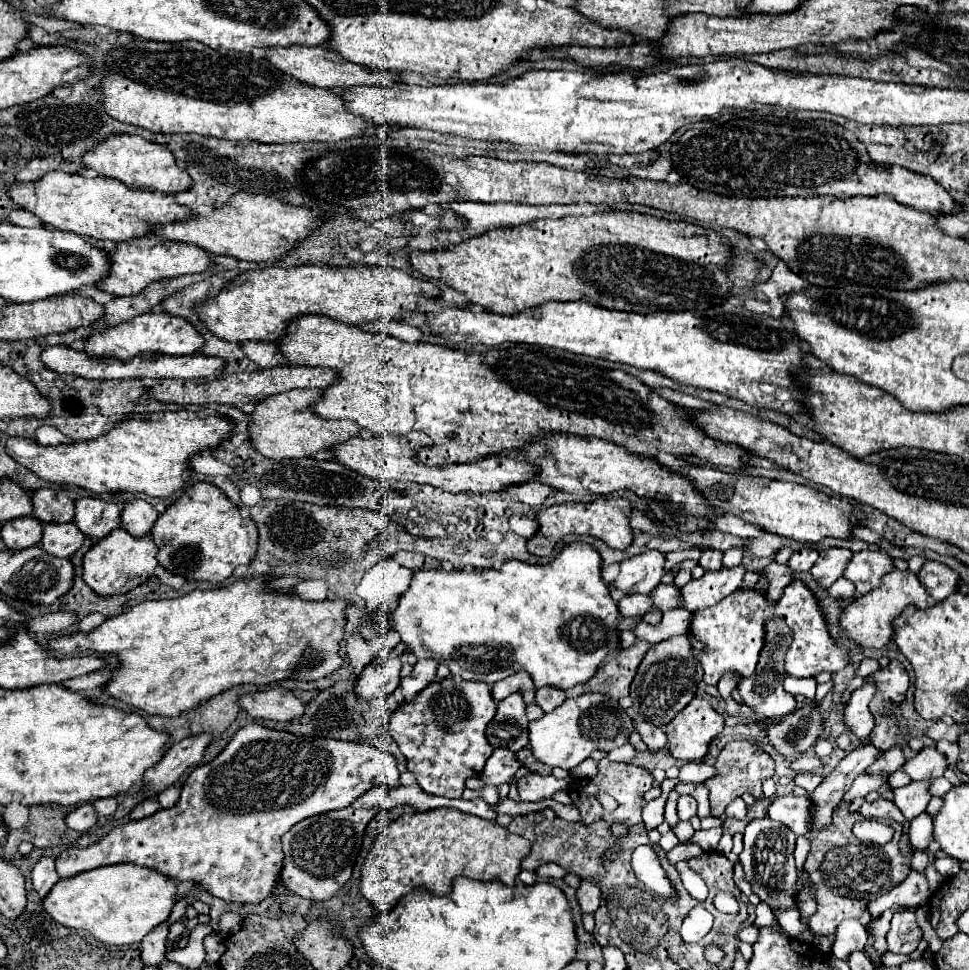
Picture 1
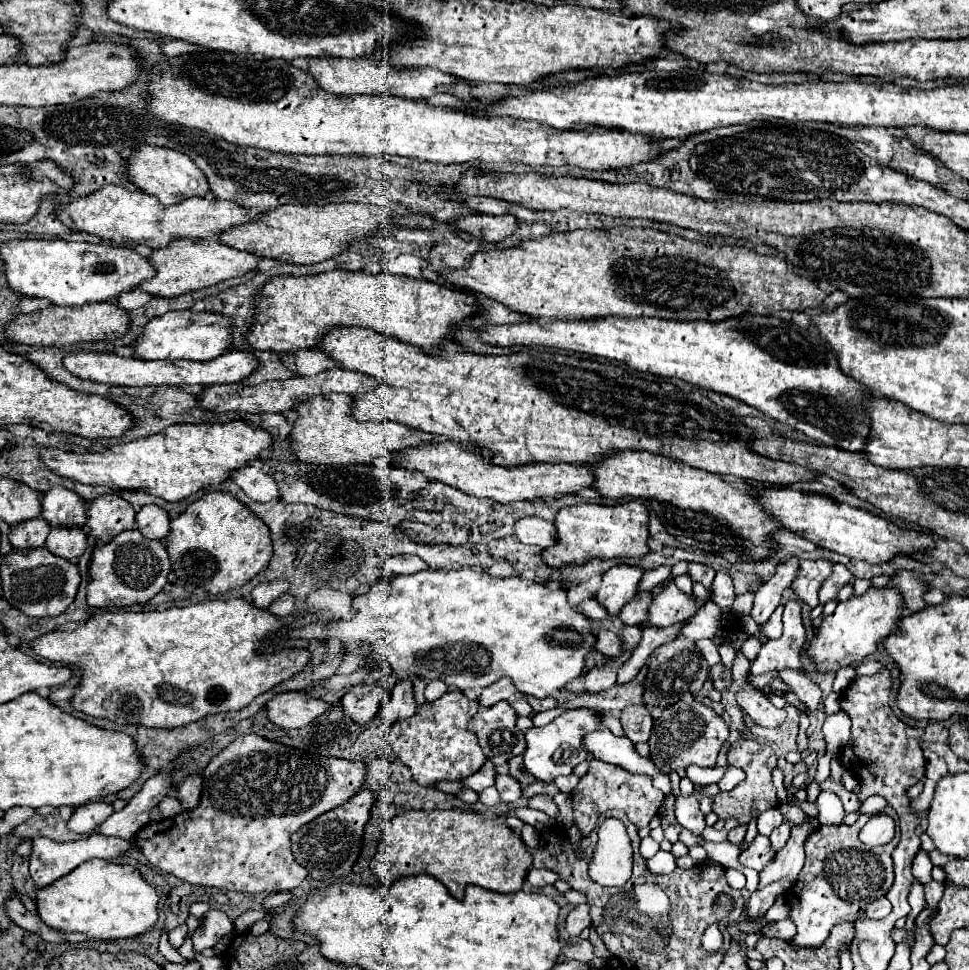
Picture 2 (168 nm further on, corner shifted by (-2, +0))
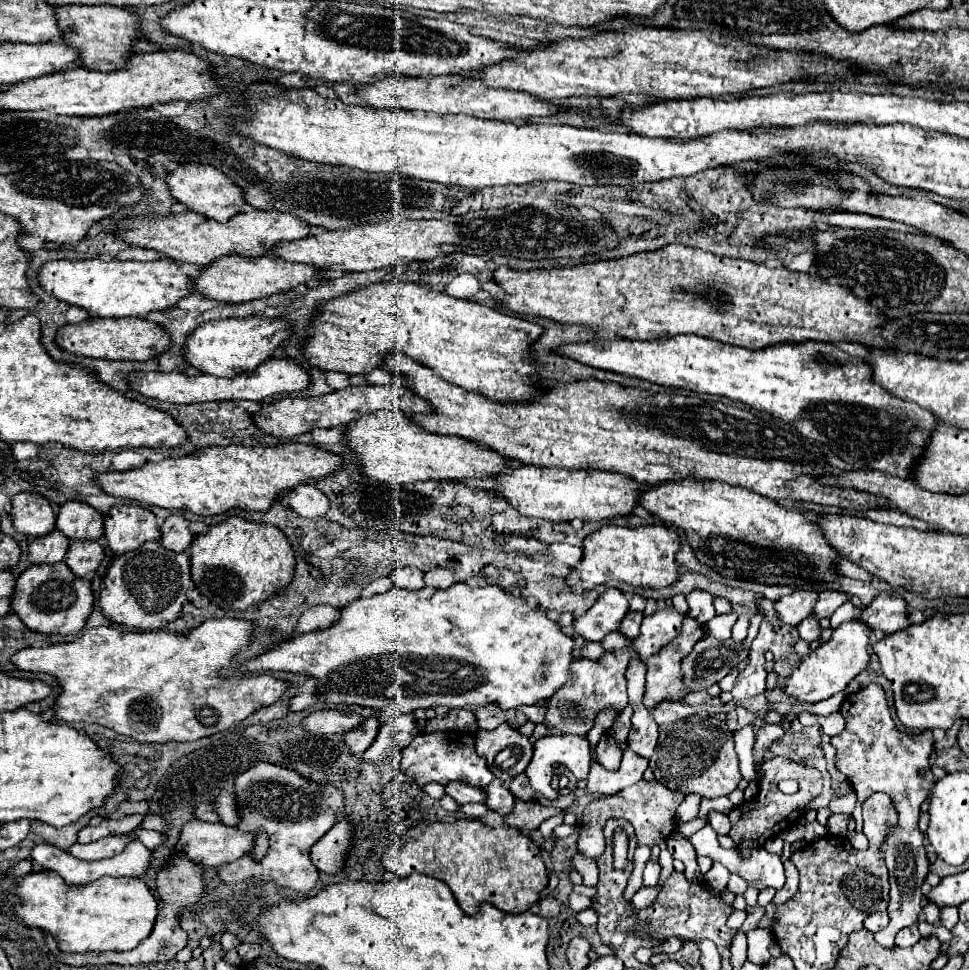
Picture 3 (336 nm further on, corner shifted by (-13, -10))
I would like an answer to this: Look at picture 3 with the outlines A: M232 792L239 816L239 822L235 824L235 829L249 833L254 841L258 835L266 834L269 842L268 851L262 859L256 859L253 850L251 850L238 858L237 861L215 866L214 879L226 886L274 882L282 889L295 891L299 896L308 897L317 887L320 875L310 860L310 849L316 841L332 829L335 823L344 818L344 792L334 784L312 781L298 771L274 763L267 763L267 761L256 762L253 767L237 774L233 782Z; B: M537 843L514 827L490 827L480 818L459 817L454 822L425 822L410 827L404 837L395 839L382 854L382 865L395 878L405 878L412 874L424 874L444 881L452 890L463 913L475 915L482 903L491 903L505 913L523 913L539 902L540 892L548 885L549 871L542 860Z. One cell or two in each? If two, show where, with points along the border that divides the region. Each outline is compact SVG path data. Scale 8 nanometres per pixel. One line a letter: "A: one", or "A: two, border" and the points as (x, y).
A: one
B: one

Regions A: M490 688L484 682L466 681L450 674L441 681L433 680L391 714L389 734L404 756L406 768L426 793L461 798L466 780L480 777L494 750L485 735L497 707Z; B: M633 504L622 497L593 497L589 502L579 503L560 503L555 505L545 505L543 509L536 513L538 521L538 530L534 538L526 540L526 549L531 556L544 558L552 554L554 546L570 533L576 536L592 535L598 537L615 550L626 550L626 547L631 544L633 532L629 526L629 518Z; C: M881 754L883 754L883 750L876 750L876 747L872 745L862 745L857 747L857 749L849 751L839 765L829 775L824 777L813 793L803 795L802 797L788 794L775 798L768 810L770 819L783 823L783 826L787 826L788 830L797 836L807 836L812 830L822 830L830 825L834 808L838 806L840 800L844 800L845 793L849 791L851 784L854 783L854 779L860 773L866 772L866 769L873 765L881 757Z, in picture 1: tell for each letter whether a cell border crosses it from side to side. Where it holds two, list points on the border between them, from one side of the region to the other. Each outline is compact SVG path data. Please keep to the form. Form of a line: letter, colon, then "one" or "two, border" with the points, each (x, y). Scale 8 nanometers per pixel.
A: one
B: one
C: two, border (810, 794), (809, 798), (812, 802), (813, 810), (810, 827), (812, 829)

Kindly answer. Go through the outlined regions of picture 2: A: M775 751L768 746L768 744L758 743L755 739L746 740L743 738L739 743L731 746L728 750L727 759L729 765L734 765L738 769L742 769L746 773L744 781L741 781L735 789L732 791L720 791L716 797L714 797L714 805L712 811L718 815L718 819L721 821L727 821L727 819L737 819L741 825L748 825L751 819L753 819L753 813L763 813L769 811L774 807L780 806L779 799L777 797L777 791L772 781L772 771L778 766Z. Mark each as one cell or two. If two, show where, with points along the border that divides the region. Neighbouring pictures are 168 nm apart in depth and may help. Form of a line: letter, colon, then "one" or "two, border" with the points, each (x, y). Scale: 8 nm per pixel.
A: one

